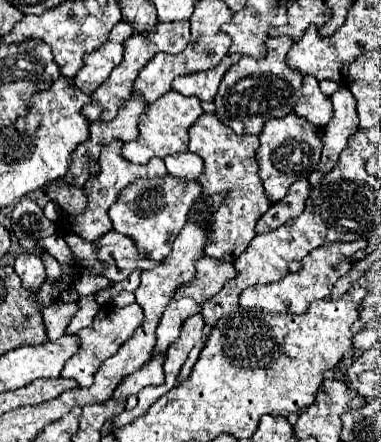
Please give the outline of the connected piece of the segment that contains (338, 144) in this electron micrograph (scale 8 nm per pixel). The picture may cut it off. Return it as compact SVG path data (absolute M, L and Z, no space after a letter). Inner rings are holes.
M347 86L337 88L331 94L331 102L333 102L333 118L331 118L331 124L327 124L325 134L323 134L321 160L315 168L315 172L311 172L311 176L309 176L311 186L319 184L319 180L323 180L323 176L327 172L331 172L331 168L339 160L339 154L345 148L349 136L355 134L357 122L359 122L357 110L355 110L355 96L351 96L351 90Z

